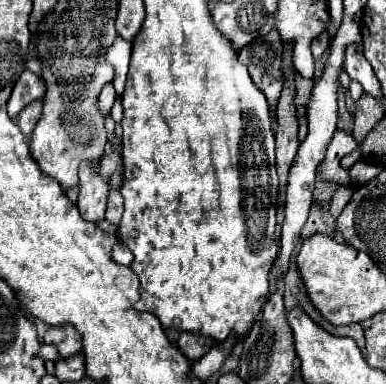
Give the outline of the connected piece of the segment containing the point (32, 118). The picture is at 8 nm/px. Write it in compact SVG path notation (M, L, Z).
M36 99L36 101L32 101L30 105L26 105L18 115L16 115L16 125L20 127L20 131L26 135L26 137L30 137L30 133L32 133L32 129L36 127L36 123L40 121L40 117L42 117L42 105L44 105L44 101L42 99Z

